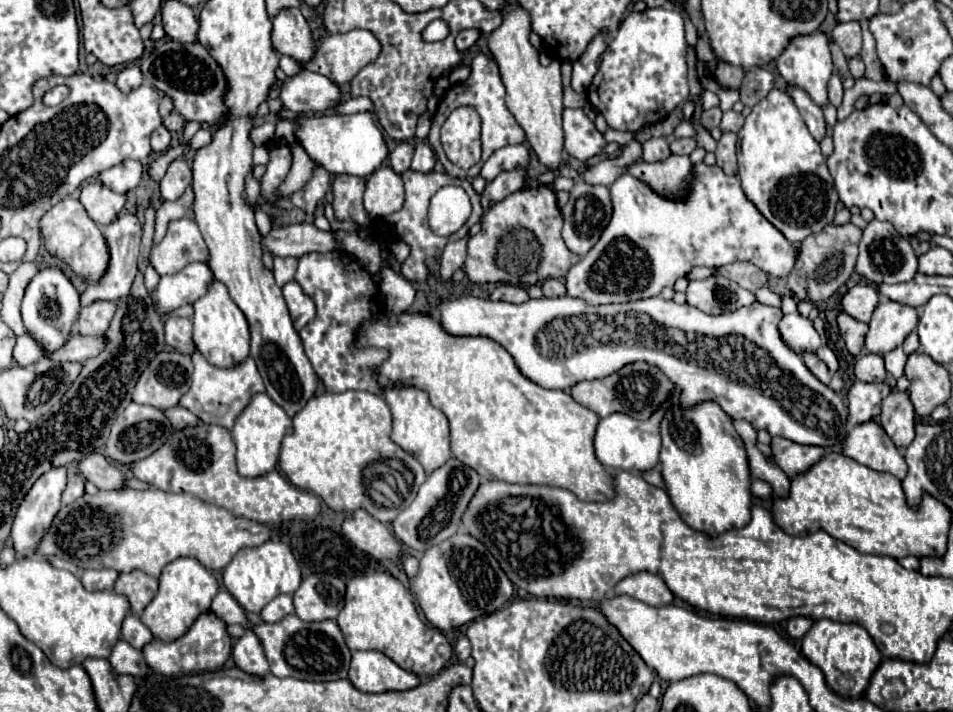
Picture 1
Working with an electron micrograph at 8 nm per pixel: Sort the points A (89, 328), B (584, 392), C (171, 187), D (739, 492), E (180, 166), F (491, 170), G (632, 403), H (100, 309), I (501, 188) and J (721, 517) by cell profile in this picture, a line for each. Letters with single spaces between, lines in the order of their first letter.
A H
B G
C E
D J
F
I

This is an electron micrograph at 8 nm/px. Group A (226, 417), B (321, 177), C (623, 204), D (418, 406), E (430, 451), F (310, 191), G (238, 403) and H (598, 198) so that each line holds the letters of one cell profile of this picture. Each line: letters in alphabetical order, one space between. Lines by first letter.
A G
B F
C
D E
H

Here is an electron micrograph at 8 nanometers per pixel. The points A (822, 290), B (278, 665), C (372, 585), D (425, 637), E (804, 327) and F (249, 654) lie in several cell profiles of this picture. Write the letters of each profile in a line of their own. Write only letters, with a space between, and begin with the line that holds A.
A
B
C D
E
F

